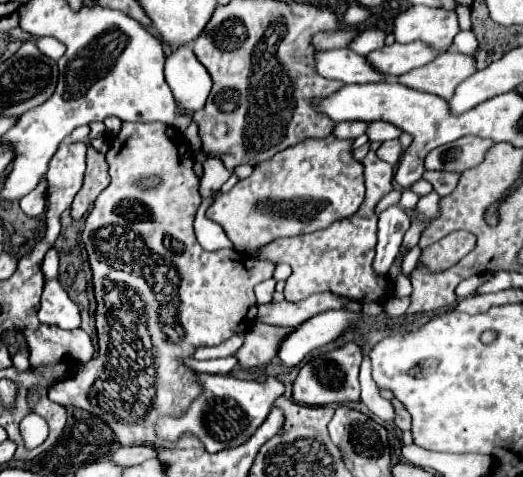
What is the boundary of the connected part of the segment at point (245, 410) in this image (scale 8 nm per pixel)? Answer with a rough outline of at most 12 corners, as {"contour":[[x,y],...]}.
{"contour":[[197,375],[201,395],[163,415],[163,441],[195,435],[209,453],[245,443],[283,383]]}

